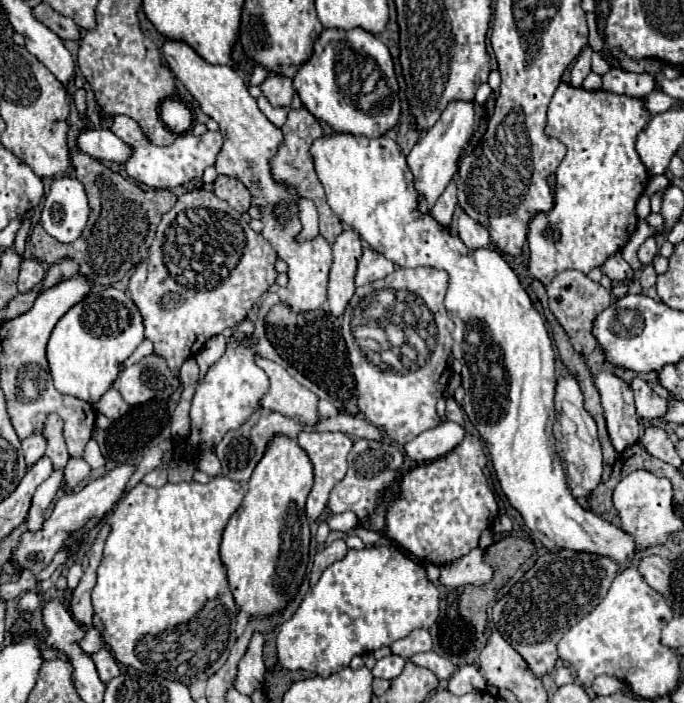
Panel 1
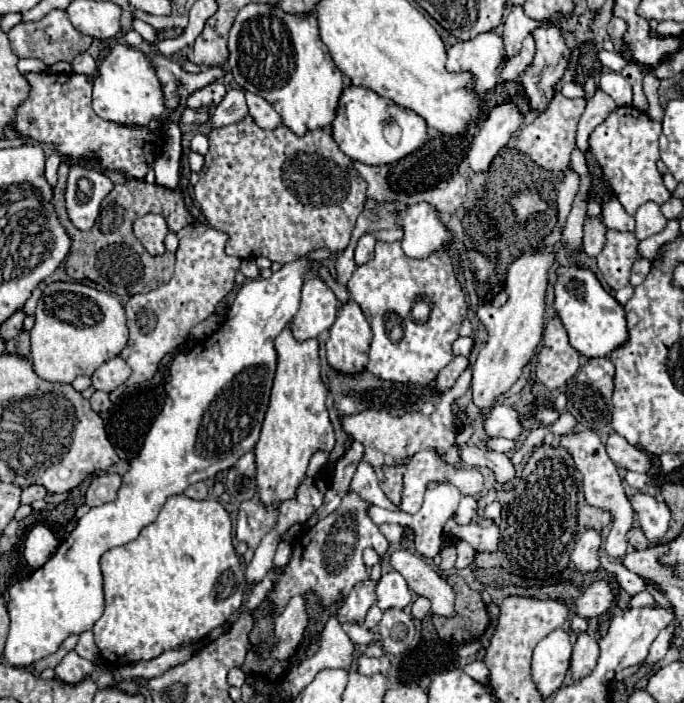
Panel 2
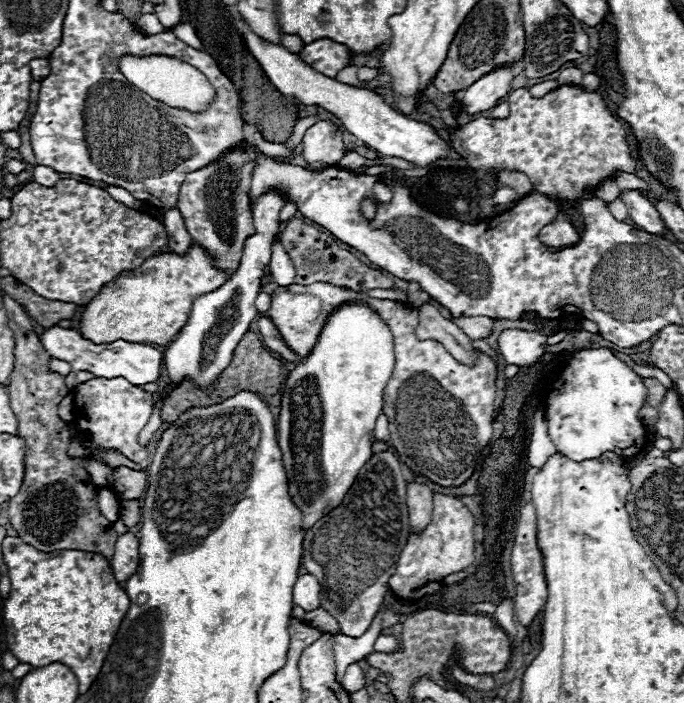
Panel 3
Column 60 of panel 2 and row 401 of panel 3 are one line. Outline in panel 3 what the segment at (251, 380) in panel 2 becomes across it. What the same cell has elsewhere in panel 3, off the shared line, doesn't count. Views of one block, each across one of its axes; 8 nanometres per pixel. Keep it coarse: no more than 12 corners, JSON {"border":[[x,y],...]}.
{"border":[[608,348],[570,358],[544,400],[576,462],[638,454],[646,386]]}

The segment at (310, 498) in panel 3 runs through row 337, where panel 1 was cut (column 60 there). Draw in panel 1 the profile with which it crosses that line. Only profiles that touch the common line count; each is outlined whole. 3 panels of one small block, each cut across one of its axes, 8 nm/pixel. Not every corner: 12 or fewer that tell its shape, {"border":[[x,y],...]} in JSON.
{"border":[[94,288],[52,330],[58,392],[96,404],[144,340],[130,294]]}

